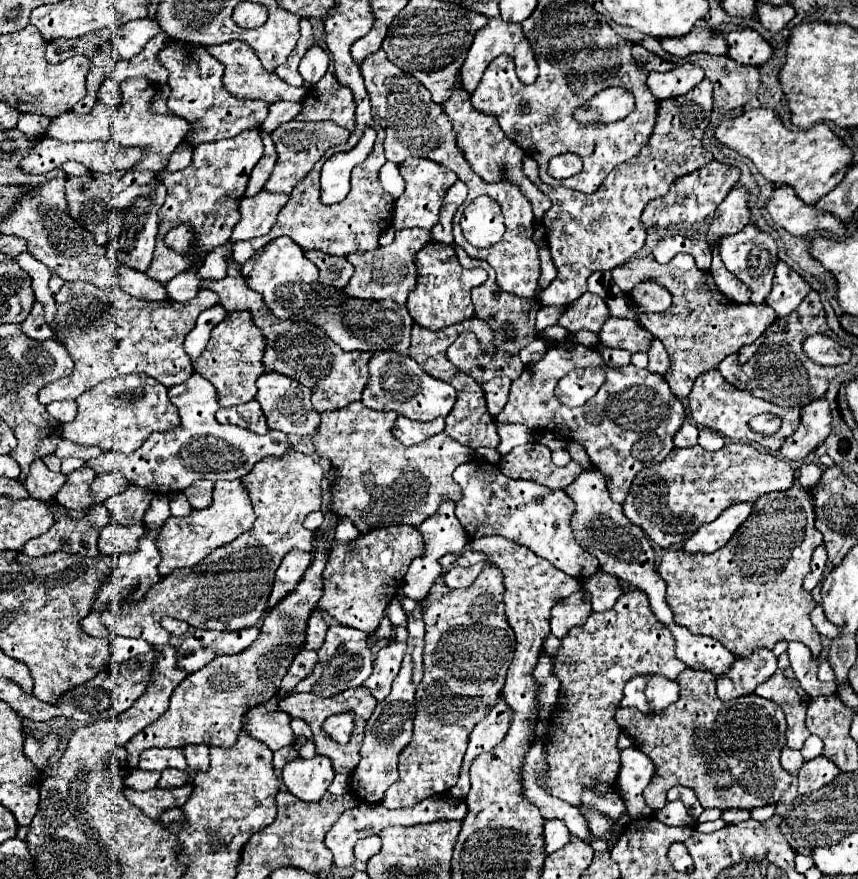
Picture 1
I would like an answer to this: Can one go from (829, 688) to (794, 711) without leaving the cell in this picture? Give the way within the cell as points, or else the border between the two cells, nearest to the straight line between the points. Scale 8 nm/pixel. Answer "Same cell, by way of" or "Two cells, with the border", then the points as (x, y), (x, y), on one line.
Two cells, with the border (786, 653), (800, 686), (812, 698)

